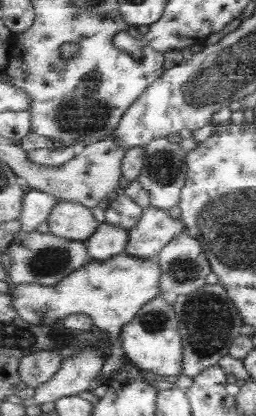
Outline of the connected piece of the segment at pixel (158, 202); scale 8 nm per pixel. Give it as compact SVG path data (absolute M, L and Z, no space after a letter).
M165 136L152 140L143 148L145 149L145 160L138 181L149 192L151 205L163 211L178 206L183 187L186 185L188 152L180 143L171 142Z

